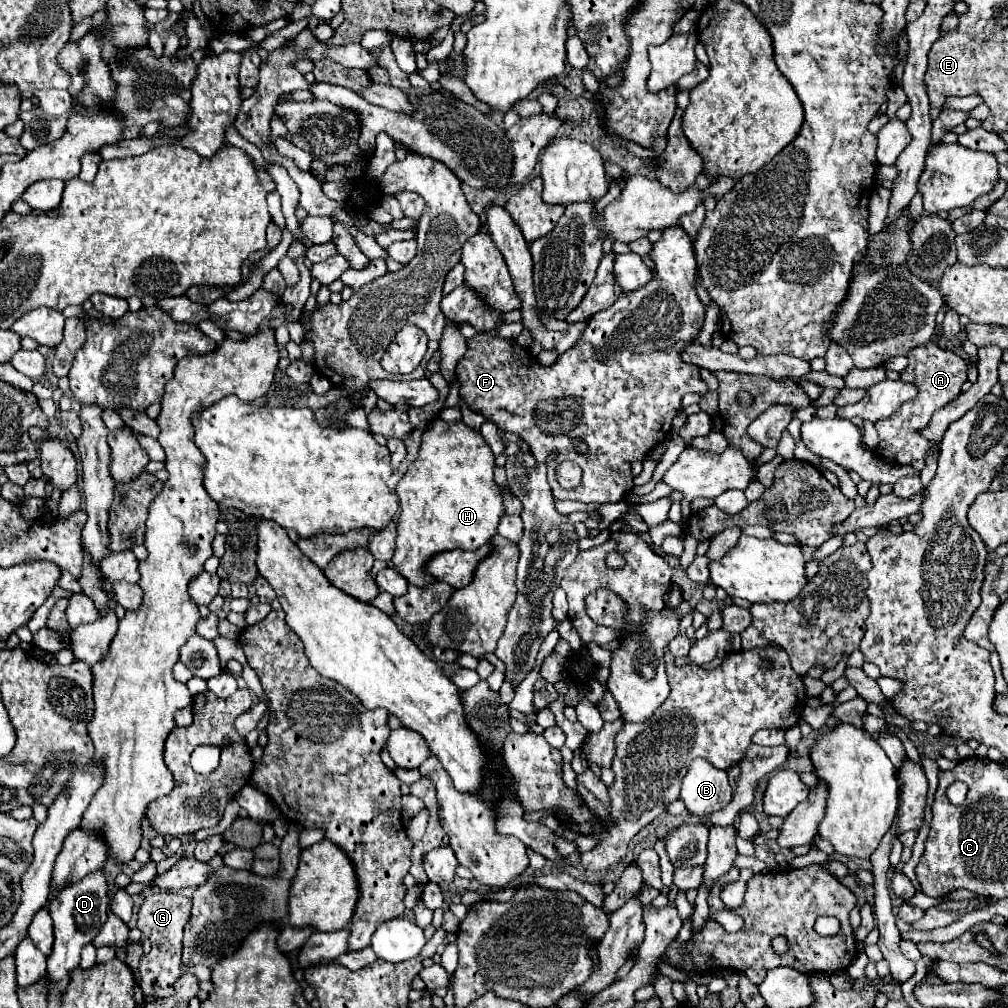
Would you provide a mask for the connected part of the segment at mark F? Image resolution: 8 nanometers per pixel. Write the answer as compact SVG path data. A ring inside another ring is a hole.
M668 227L660 241L654 243L650 251L656 275L646 287L622 293L612 307L596 313L588 319L584 335L556 359L550 367L540 367L534 357L530 357L524 347L514 343L514 339L500 339L490 333L476 335L468 339L468 351L456 365L456 377L460 379L460 395L464 403L494 421L504 431L520 435L528 445L536 461L548 467L548 483L552 487L554 499L572 499L582 503L618 503L624 493L632 491L632 469L630 465L644 459L652 447L662 443L672 429L672 419L682 409L682 397L686 393L706 393L708 385L700 379L700 367L684 363L680 351L684 343L694 343L704 325L704 305L696 295L696 259L690 237L682 227ZM582 437L590 451L588 455L574 453L572 439ZM556 449L560 455L556 461L548 461L548 453ZM562 461L576 461L582 467L582 481L576 489L562 489L556 481L556 465Z

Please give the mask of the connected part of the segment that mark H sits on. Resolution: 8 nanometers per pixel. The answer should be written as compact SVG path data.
M444 419L424 431L418 457L396 485L400 519L392 565L408 583L416 587L436 583L438 579L426 571L434 555L452 549L480 549L496 535L504 505L492 471L494 453L480 431L470 429L462 421L446 423Z

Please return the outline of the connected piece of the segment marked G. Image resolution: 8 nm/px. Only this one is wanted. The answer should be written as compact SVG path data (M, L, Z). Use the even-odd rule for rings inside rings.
M172 891L154 893L144 899L136 921L136 927L142 931L142 935L150 939L150 951L140 959L140 975L142 975L140 989L144 991L144 995L150 995L150 993L158 997L172 995L174 983L182 975L182 969L180 969L182 931L184 931L184 925L190 921L190 909L192 909L192 901Z

